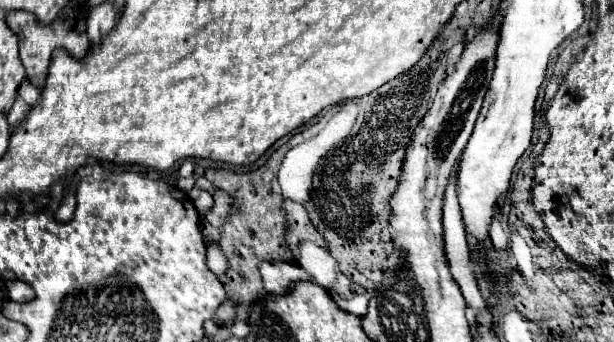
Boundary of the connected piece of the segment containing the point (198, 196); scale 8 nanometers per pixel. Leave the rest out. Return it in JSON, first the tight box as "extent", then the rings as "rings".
{"extent":[188,188,214,216],"rings":[[[198,188],[188,192],[188,198],[192,200],[192,204],[194,204],[194,208],[198,210],[200,216],[204,216],[214,206],[214,200],[212,200],[210,192],[204,192],[204,190],[198,190]]]}

